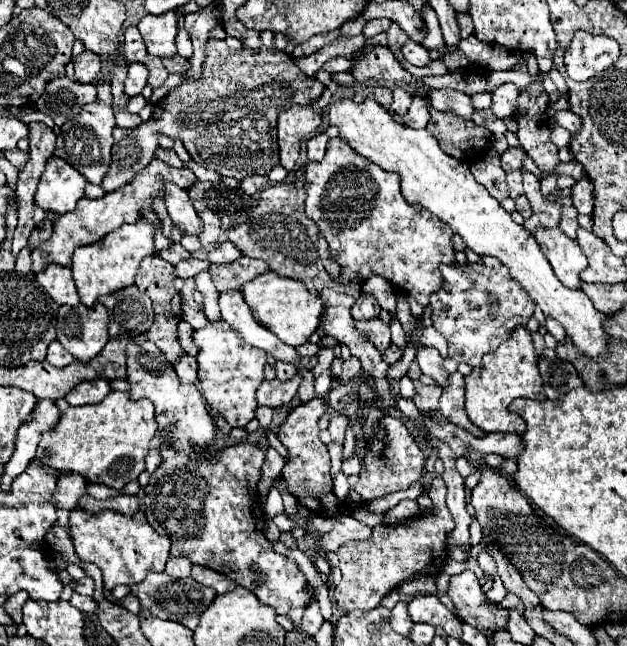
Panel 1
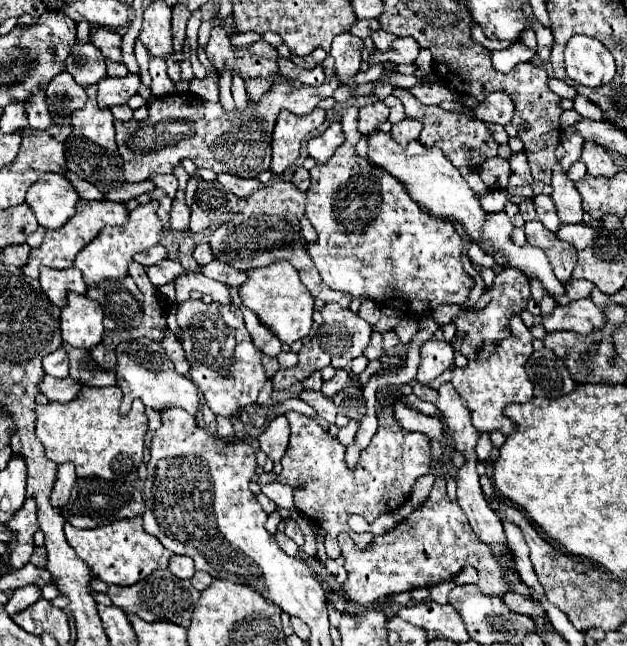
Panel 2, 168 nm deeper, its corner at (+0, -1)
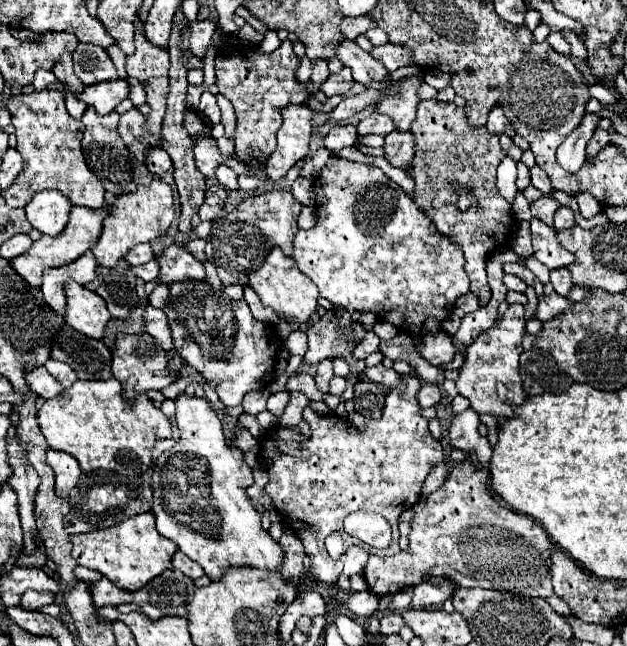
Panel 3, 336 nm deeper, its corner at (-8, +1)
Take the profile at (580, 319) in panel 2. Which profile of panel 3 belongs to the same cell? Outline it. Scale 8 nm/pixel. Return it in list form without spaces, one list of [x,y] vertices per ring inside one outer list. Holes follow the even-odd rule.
[[[558,293],[544,295],[538,299],[538,309],[536,309],[536,319],[538,321],[550,321],[556,317],[556,313],[562,313],[570,305],[570,299],[560,297]]]

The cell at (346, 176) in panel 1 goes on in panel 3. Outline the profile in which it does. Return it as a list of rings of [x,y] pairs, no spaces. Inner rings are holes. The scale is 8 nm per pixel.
[[[330,157],[324,169],[314,179],[316,193],[316,227],[298,231],[294,237],[294,253],[298,269],[308,275],[320,289],[320,295],[332,305],[352,311],[372,311],[380,321],[392,323],[398,333],[408,333],[414,339],[416,351],[432,365],[446,365],[454,357],[454,345],[442,333],[442,321],[452,313],[458,297],[470,291],[464,271],[464,255],[458,245],[436,233],[432,221],[416,207],[416,203],[390,181],[376,165],[364,165],[348,159]]]

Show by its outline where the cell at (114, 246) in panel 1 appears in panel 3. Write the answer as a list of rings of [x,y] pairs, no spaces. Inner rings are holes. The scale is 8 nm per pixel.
[[[154,175],[152,183],[148,187],[138,185],[136,193],[118,195],[112,205],[108,205],[108,217],[102,225],[102,235],[92,249],[96,255],[96,261],[100,265],[112,267],[118,259],[122,259],[134,245],[138,243],[150,243],[158,235],[164,235],[174,219],[174,207],[172,207],[172,189],[170,185],[162,183],[160,177]]]

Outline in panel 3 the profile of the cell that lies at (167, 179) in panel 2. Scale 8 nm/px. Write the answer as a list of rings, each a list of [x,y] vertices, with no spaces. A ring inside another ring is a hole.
[[[150,147],[146,153],[146,167],[154,175],[172,173],[172,161],[170,155],[162,147]]]

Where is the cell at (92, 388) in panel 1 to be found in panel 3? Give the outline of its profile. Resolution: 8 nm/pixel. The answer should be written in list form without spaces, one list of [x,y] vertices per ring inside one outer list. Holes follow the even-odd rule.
[[[36,367],[36,369],[28,371],[26,383],[38,397],[44,397],[44,399],[52,399],[58,393],[62,393],[60,385],[56,385],[56,379],[46,371],[46,367]]]

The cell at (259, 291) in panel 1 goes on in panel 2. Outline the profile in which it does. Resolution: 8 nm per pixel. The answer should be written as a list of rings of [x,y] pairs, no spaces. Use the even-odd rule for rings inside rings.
[[[272,263],[262,269],[250,269],[246,283],[240,285],[240,299],[242,303],[258,315],[264,327],[268,327],[282,343],[292,345],[294,341],[306,337],[312,327],[312,313],[314,313],[314,297],[310,295],[308,287],[300,281],[298,271],[288,263]]]

